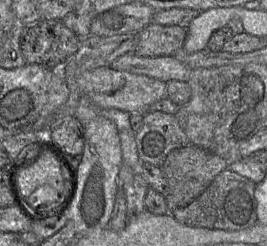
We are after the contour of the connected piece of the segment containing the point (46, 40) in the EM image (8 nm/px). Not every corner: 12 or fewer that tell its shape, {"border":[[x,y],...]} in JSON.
{"border":[[61,20],[25,25],[26,62],[61,68],[81,38]]}

